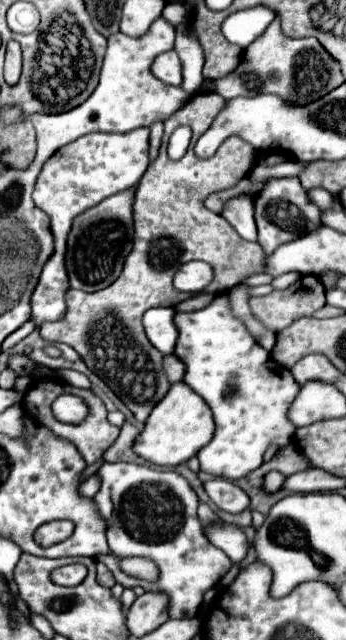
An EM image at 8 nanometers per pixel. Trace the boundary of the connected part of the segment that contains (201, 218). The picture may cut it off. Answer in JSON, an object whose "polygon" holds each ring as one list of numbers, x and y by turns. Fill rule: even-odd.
{"polygon":[[201,92,201,94,195,94,185,108,175,112,165,122,165,136,163,136,163,146,159,150,159,158,147,168,145,176,139,182,137,194,135,194,135,204,133,204,135,242,133,242,131,254,125,260,125,268,123,268,121,276,109,288,105,288,101,292,85,294,85,292,79,292,79,290,69,290,67,292,67,314,57,322,45,322,39,328,41,336,47,342,65,342,65,344,69,344,83,358,83,362,97,376,101,376,101,380,121,398,121,402,133,412,133,416,139,422,147,420,151,410,159,404,159,400,163,400,163,396,169,392,169,386,171,386,167,376,165,376,165,372,163,372,165,354,159,352,157,348,153,348,153,344,147,340,147,334,145,334,145,328,141,324,141,318,149,308,175,306,175,304,179,304,179,302,189,298,188,293,177,292,173,288,173,274,177,272,177,268,181,264,185,264,185,262,191,262,191,260,209,262,213,266,213,270,215,270,215,278,207,288,209,294,225,292,225,290,241,284,245,278,265,272,267,256,265,256,263,248,257,242,247,242,247,240,239,238,237,232,233,232,233,228,229,228,229,222,225,218,221,218,219,214,209,212,203,206,205,196,209,196,211,192,235,186,255,166,255,150,253,150,253,146,245,144,245,140,241,140,237,136,225,140,211,158,197,158,195,156,195,152,193,152,195,142,211,126,211,122,215,120,215,116,223,108,223,104,225,104,225,100,219,94],[177,126,191,126,193,136,191,136,191,144,189,144,187,154,181,160,171,160,167,156,167,142,169,142,169,136,173,134,173,130]]}

